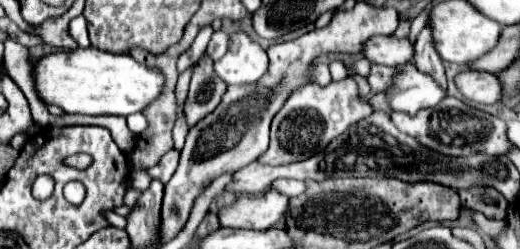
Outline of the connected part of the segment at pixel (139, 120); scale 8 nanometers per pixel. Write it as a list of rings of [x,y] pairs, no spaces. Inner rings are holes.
[[[135,113],[135,115],[129,115],[129,117],[127,117],[127,125],[129,125],[129,129],[131,129],[135,135],[139,135],[139,133],[147,127],[147,121],[145,121],[143,113]]]

